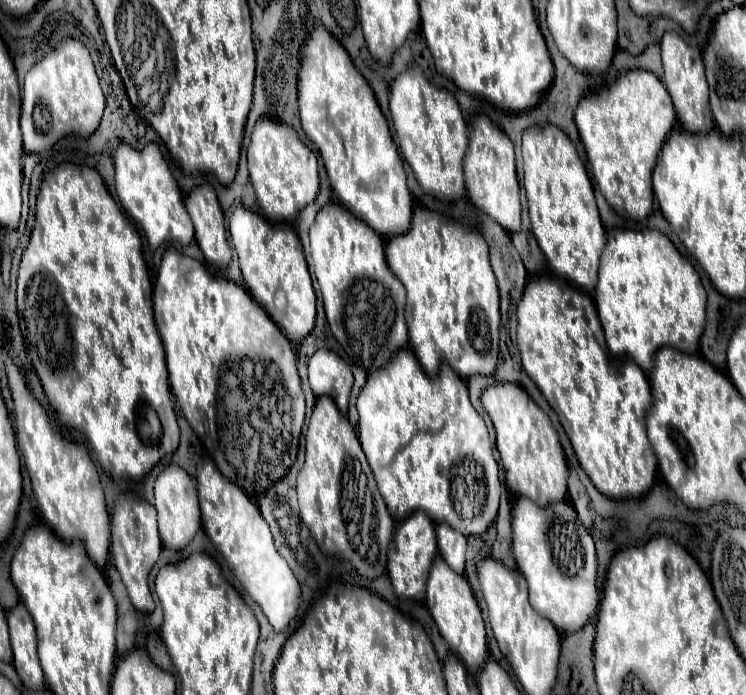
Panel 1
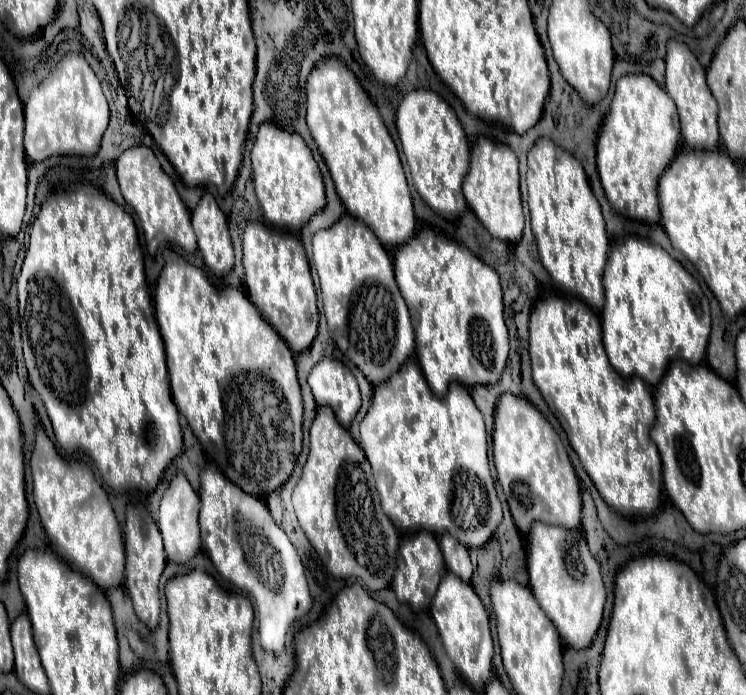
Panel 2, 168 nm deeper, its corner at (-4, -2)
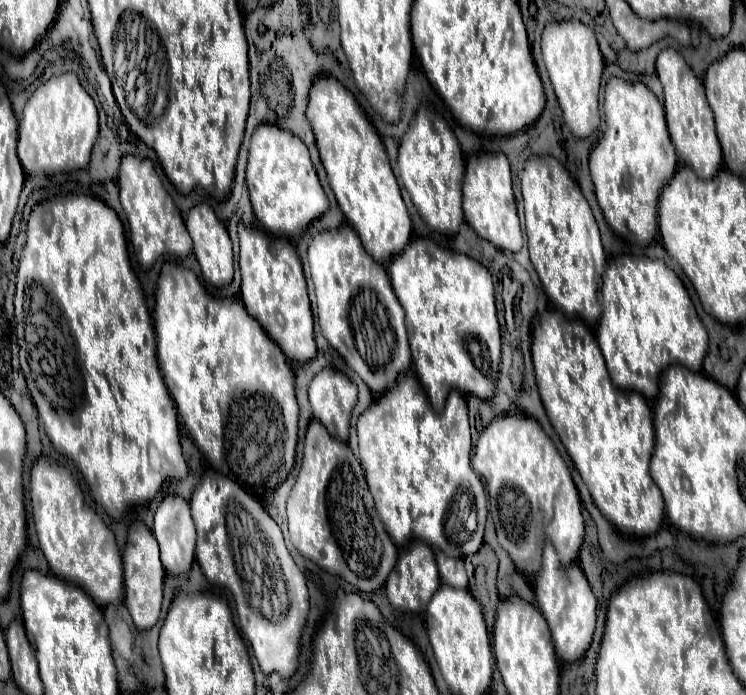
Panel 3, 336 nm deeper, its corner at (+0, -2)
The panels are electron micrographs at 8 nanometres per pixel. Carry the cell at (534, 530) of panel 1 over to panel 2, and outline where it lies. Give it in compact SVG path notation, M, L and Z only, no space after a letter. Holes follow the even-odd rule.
M535 520L527 534L527 570L529 570L529 588L531 588L537 604L541 606L541 610L555 624L561 640L567 646L573 646L577 650L587 648L603 618L605 586L603 586L603 578L601 578L601 566L593 558L587 542L583 538L583 532L569 530L563 526L547 526L547 524Z

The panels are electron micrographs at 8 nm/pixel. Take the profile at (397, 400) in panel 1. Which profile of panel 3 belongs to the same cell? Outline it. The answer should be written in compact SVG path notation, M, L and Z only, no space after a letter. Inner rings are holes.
M403 374L403 376L399 376L397 386L391 388L391 392L383 394L379 400L375 400L371 404L371 408L359 418L357 434L359 434L359 460L361 460L361 468L365 472L369 492L373 494L375 508L379 512L379 518L381 518L387 534L391 536L391 540L397 546L403 546L411 540L421 540L421 542L425 542L433 548L443 550L447 556L453 556L453 558L463 558L463 556L475 554L479 550L479 546L483 544L483 530L485 530L485 518L487 518L487 494L485 494L485 488L483 488L479 476L475 474L475 470L471 466L471 430L469 430L469 418L467 418L467 404L465 404L465 398L463 398L461 392L449 392L445 410L443 412L433 412L429 400L427 400L427 394L423 392L417 378L411 376L411 374Z

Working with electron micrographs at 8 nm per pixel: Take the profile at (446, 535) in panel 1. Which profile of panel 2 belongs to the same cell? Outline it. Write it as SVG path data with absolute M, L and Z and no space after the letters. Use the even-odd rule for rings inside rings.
M443 534L439 540L447 570L455 572L461 580L469 582L471 574L473 574L473 566L469 560L469 550L467 546L463 546L459 540L455 540L451 534Z

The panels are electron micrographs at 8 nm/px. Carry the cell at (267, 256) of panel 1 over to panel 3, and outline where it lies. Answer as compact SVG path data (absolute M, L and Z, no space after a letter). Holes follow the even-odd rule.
M239 224L239 242L241 242L241 298L247 312L259 320L267 336L279 344L287 360L305 364L317 356L317 346L313 338L313 314L307 296L307 282L303 276L303 266L297 256L297 250L289 240L275 240L259 228L245 228Z

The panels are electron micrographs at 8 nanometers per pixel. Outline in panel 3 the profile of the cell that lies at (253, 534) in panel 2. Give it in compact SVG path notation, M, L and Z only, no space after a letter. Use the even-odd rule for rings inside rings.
M207 472L199 480L189 506L197 528L195 560L205 578L233 592L239 626L263 674L275 672L281 678L291 678L299 666L309 594L305 576L293 562L281 530L253 496L219 472Z

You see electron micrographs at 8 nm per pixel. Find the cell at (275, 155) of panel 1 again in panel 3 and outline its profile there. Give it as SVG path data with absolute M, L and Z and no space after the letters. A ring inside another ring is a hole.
M259 124L255 128L245 176L255 218L275 236L285 236L295 242L305 228L329 208L307 146L289 130L281 130L273 124Z

